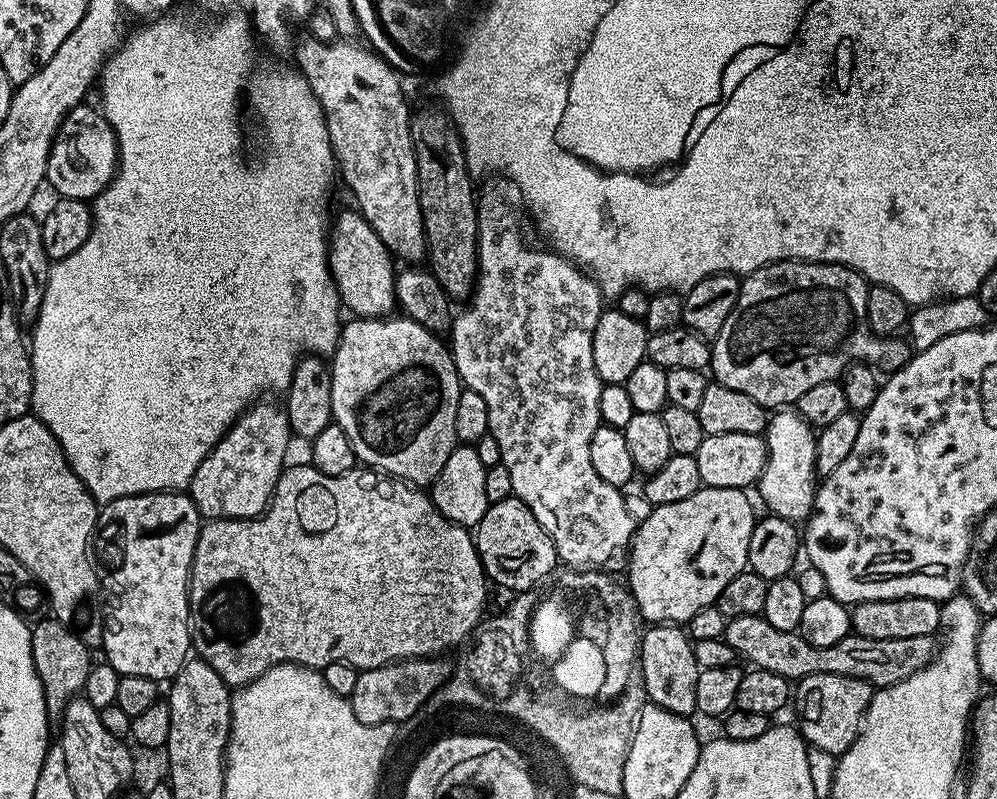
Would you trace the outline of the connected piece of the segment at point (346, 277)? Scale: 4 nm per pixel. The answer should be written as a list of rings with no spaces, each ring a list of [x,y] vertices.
[[[359,211],[335,213],[330,224],[328,242],[328,275],[336,284],[341,305],[352,311],[356,318],[384,318],[397,307],[396,273],[392,268],[394,256],[378,238],[378,234],[366,222]]]

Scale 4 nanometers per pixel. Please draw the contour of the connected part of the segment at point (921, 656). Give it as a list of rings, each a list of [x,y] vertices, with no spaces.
[[[763,614],[729,620],[722,639],[736,651],[741,661],[749,660],[752,668],[770,670],[770,674],[782,674],[782,678],[789,682],[805,680],[810,674],[842,674],[866,680],[876,688],[910,678],[910,674],[922,670],[932,661],[938,648],[936,636],[875,640],[855,634],[842,638],[842,642],[834,642],[834,646],[810,646],[799,631],[777,630],[766,622]]]

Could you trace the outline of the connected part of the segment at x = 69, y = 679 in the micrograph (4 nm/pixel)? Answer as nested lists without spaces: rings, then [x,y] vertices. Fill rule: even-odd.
[[[53,617],[46,618],[32,628],[31,657],[34,659],[35,672],[43,682],[48,717],[54,720],[63,715],[65,706],[83,689],[91,666],[89,645],[71,627]]]

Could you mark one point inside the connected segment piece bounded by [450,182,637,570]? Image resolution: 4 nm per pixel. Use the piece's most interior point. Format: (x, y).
(527, 344)

